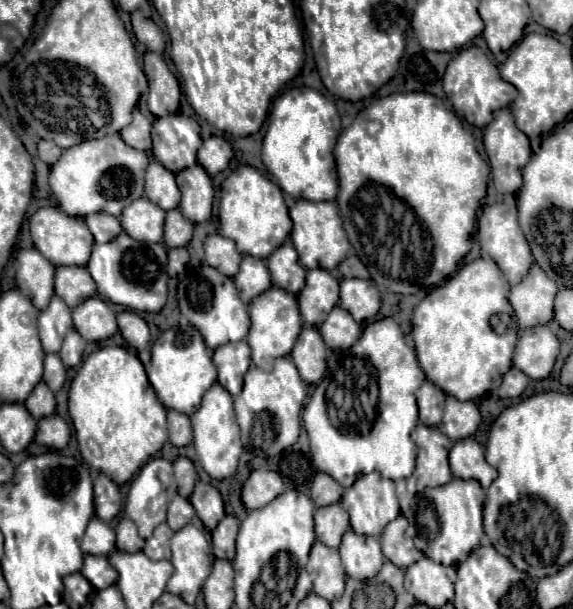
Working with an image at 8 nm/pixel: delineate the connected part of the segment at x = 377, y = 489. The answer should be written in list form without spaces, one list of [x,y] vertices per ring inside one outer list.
[[[377,471],[371,475],[361,475],[349,489],[343,491],[341,507],[349,513],[349,521],[355,533],[359,535],[373,535],[379,537],[383,527],[397,519],[399,515],[399,501],[395,495],[395,483],[391,479],[383,479]]]

